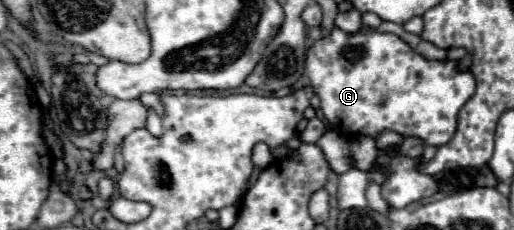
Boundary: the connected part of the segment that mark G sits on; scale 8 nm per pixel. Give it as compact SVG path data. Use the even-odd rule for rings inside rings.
M338 28L330 32L330 38L320 38L306 54L306 74L314 92L320 98L320 108L332 130L348 136L378 138L384 130L394 130L402 138L420 138L424 146L444 146L456 132L456 118L460 108L476 92L476 80L470 70L458 70L454 60L428 60L414 52L396 34L382 34L376 30L364 30L346 34ZM324 42L330 46L324 48Z

